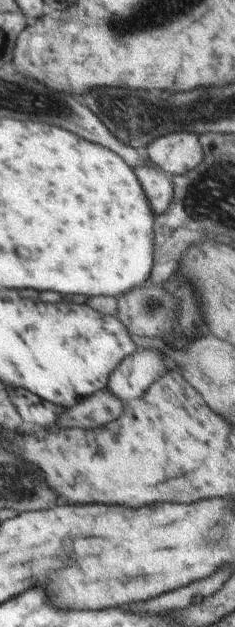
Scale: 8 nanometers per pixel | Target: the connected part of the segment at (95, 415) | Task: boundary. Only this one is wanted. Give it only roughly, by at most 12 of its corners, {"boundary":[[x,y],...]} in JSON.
{"boundary":[[111,389],[66,408],[57,428],[97,428],[125,414]]}

